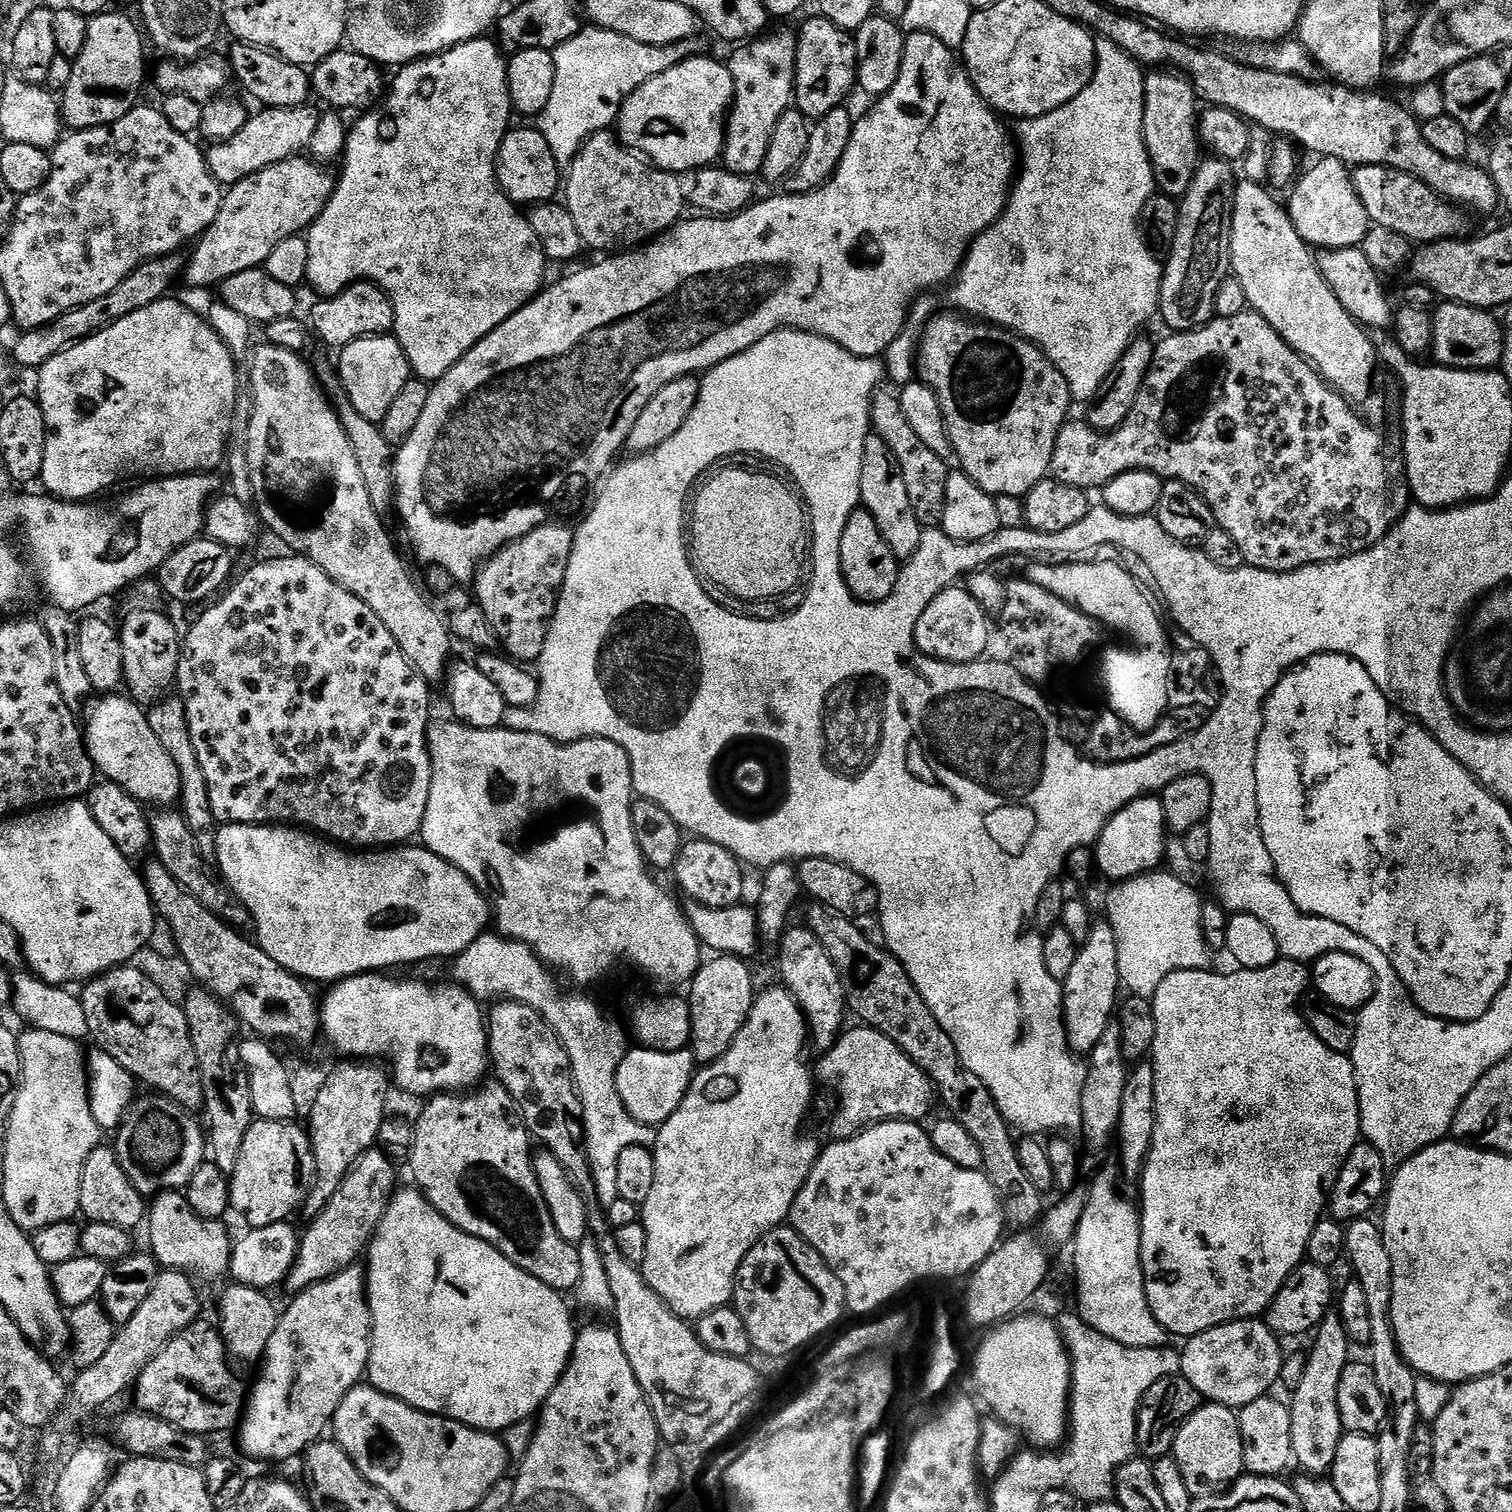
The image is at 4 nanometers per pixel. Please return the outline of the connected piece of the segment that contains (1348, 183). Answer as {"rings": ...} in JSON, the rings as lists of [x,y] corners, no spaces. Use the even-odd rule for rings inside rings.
{"rings":[[[1320,158],[1315,161],[1316,165],[1308,173],[1301,175],[1295,181],[1291,189],[1292,197],[1286,200],[1288,216],[1294,222],[1294,230],[1305,242],[1316,250],[1327,250],[1329,248],[1358,248],[1361,247],[1368,233],[1370,221],[1362,202],[1358,198],[1352,186],[1352,174],[1349,165],[1340,160]]]}

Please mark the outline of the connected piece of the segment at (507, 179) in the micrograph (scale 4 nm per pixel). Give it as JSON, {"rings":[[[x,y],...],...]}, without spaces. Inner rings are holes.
{"rings":[[[513,127],[500,144],[496,159],[496,181],[504,195],[517,206],[547,204],[557,199],[562,188],[562,168],[554,162],[546,138],[535,127]]]}

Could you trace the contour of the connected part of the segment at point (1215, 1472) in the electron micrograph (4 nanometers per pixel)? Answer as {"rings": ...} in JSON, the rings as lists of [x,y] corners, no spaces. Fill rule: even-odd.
{"rings":[[[1201,1403],[1199,1410],[1178,1430],[1171,1455],[1176,1461],[1178,1470],[1182,1472],[1182,1478],[1193,1497],[1210,1496],[1213,1495],[1214,1490],[1220,1490],[1231,1485],[1245,1475],[1239,1415],[1233,1409],[1226,1407],[1225,1404]]]}

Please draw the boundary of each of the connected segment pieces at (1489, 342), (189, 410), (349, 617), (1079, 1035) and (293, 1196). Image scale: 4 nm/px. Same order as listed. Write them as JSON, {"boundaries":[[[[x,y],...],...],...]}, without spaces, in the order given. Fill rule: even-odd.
{"boundaries":[[[[1441,303],[1432,317],[1434,342],[1431,359],[1445,368],[1461,368],[1467,372],[1495,369],[1504,358],[1504,328],[1492,316],[1495,315],[1491,311],[1471,308],[1468,304]]],[[[165,298],[146,306],[142,310],[134,310],[126,318],[101,328],[77,344],[59,352],[50,358],[38,370],[40,381],[36,384],[35,395],[40,402],[40,409],[46,418],[46,454],[42,458],[42,474],[39,483],[44,484],[43,491],[56,497],[57,500],[73,502],[88,502],[99,492],[115,486],[119,480],[128,480],[131,476],[140,478],[163,478],[165,476],[190,476],[193,474],[208,474],[216,467],[223,465],[226,460],[226,449],[229,447],[228,435],[232,432],[232,418],[236,413],[235,390],[238,383],[236,376],[237,361],[231,350],[221,340],[218,333],[212,329],[207,319],[196,312],[191,312],[184,304],[179,304],[173,298]]],[[[287,555],[254,565],[219,599],[209,603],[205,607],[209,608],[193,622],[192,629],[188,633],[185,631],[182,636],[175,687],[178,689],[179,699],[183,700],[186,706],[186,722],[190,730],[190,742],[194,742],[194,754],[198,754],[198,766],[202,766],[202,774],[206,774],[213,821],[220,826],[225,824],[299,826],[341,846],[355,846],[360,850],[380,850],[385,846],[403,845],[411,841],[408,840],[411,836],[415,837],[419,833],[422,818],[426,814],[426,802],[430,802],[432,781],[432,763],[428,753],[430,727],[428,707],[432,704],[432,696],[428,693],[430,685],[413,670],[406,654],[402,654],[398,642],[394,642],[394,634],[386,630],[386,625],[379,620],[378,614],[374,614],[374,610],[370,610],[370,606],[366,606],[362,598],[338,586],[338,582],[331,580],[307,556]]],[[[1107,922],[1093,923],[1090,934],[1084,944],[1079,945],[1074,967],[1062,982],[1064,989],[1064,1033],[1068,1035],[1068,1046],[1076,1054],[1087,1054],[1098,1046],[1098,1038],[1106,1031],[1106,1026],[1114,1023],[1114,1013],[1118,1008],[1116,991],[1121,991],[1120,975],[1118,974],[1118,946],[1114,938],[1114,930]]],[[[253,1119],[238,1164],[230,1173],[230,1208],[248,1223],[249,1229],[285,1223],[292,1211],[299,1209],[314,1183],[312,1145],[299,1123],[290,1120]]]]}

